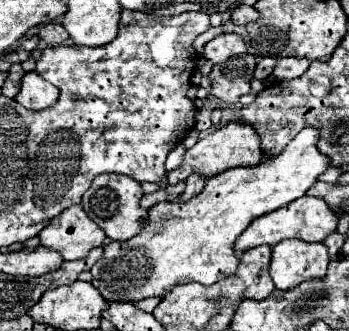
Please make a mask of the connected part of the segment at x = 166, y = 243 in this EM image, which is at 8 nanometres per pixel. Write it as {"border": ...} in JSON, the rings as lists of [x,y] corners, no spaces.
{"border":[[[313,126],[303,128],[303,130],[285,146],[285,150],[283,150],[281,154],[271,156],[271,158],[265,158],[261,164],[255,164],[253,168],[231,168],[231,170],[225,170],[225,172],[221,172],[221,174],[217,174],[217,176],[213,176],[213,178],[207,178],[203,190],[201,190],[197,196],[193,196],[191,200],[187,200],[187,202],[183,202],[183,200],[173,200],[173,202],[159,202],[159,204],[155,204],[153,208],[147,210],[147,218],[141,222],[141,232],[139,232],[137,236],[129,238],[127,242],[109,242],[109,244],[105,246],[101,260],[91,268],[91,274],[93,274],[91,284],[101,292],[101,296],[103,296],[107,302],[137,302],[137,300],[147,298],[147,296],[159,296],[159,298],[161,298],[165,292],[169,292],[169,290],[171,290],[173,286],[177,286],[177,284],[201,282],[201,284],[207,286],[207,284],[219,282],[219,280],[225,278],[225,276],[235,274],[237,268],[239,268],[239,258],[237,258],[235,248],[233,248],[237,236],[239,236],[255,218],[259,218],[259,216],[263,216],[263,214],[269,214],[269,212],[273,212],[273,210],[277,210],[277,208],[281,208],[281,206],[287,206],[289,202],[293,202],[293,200],[305,196],[305,192],[319,180],[319,174],[323,174],[327,168],[331,168],[331,160],[329,160],[325,154],[319,152],[317,140],[319,140],[319,130],[317,130],[317,128],[313,128]]]}

